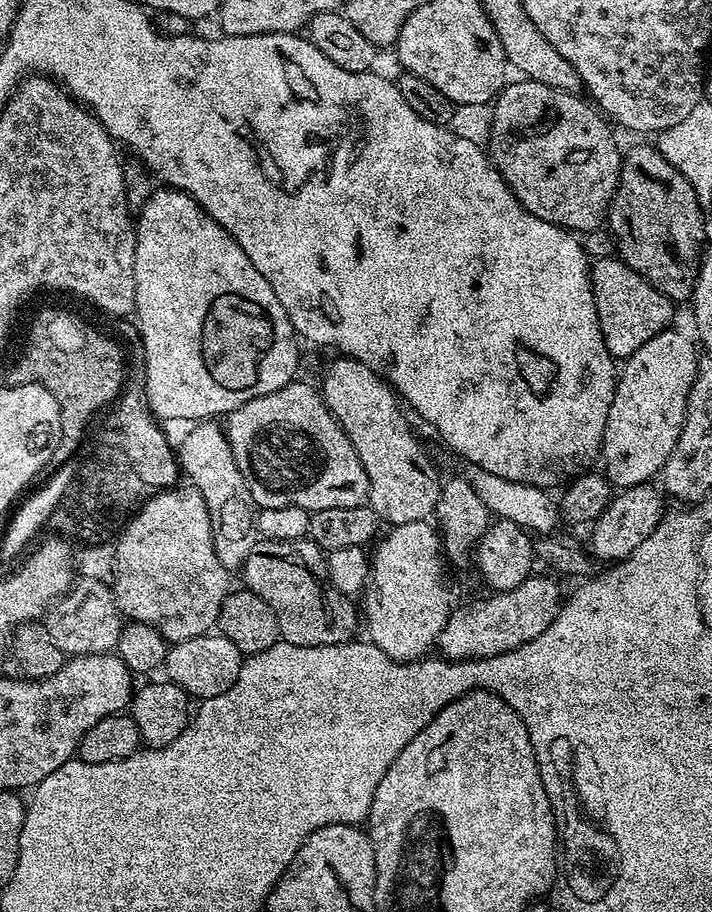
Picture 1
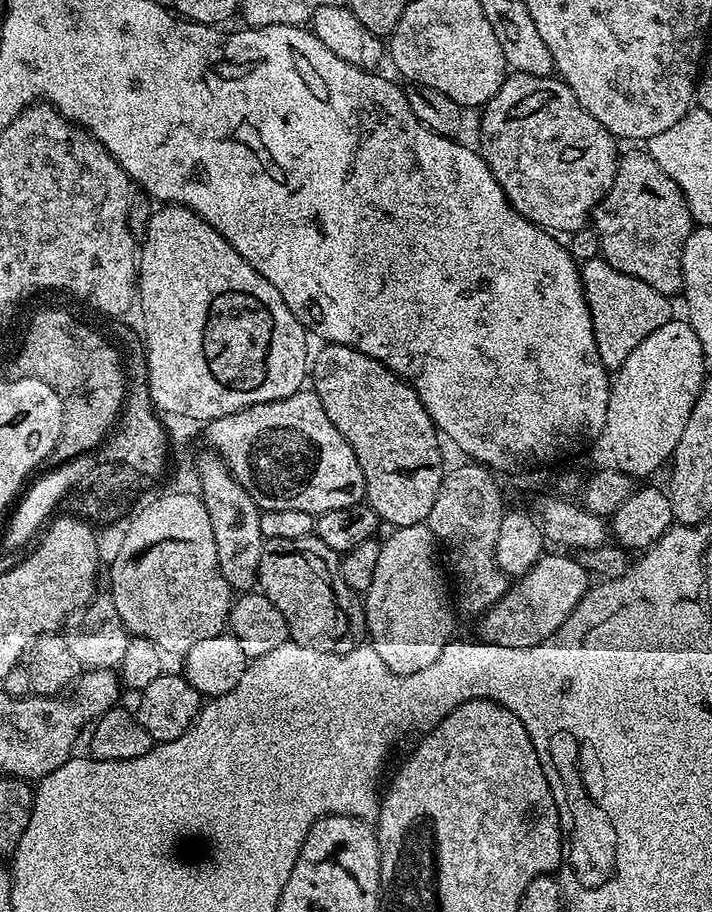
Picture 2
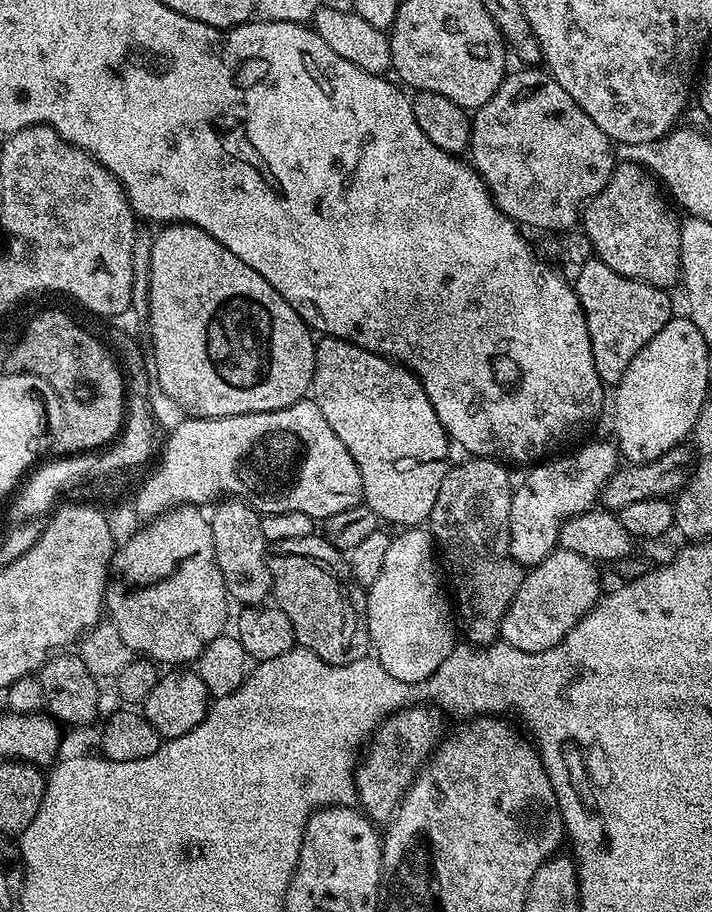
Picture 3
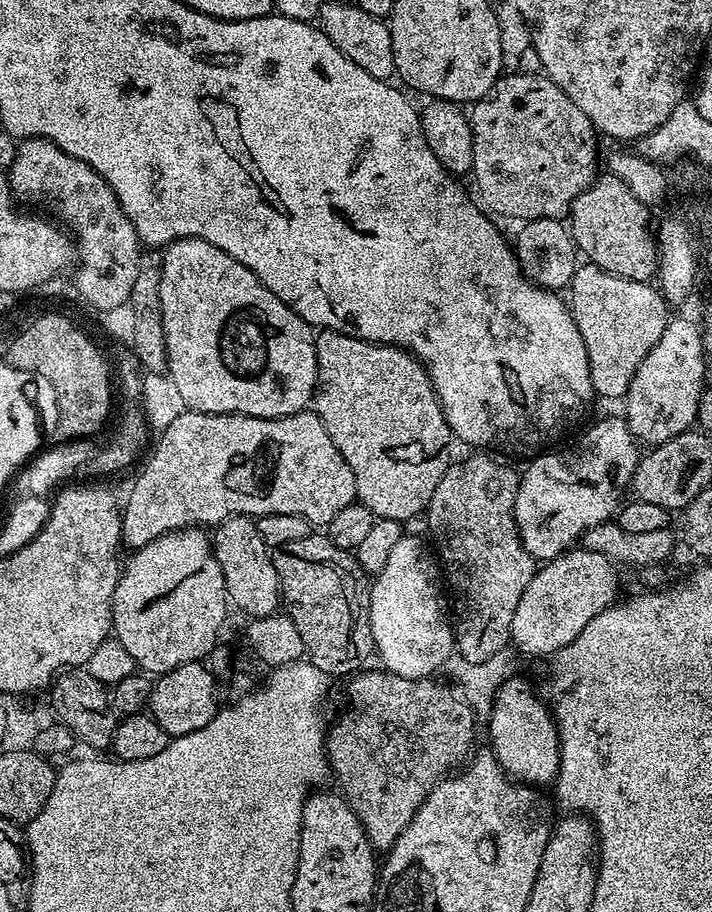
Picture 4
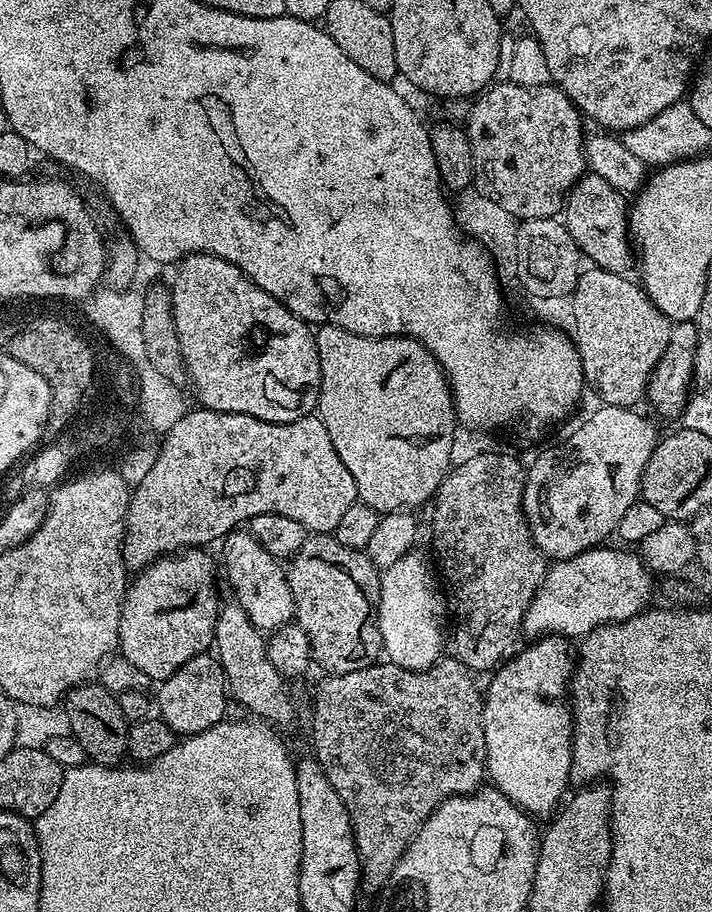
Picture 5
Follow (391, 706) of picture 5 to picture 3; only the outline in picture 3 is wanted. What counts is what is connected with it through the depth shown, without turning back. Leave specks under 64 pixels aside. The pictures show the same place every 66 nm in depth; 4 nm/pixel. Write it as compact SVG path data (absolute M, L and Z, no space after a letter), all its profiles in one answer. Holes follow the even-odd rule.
M435 706L399 708L380 721L356 765L356 797L365 816L377 826L387 825L396 815L400 801L429 756L446 735L445 713Z

